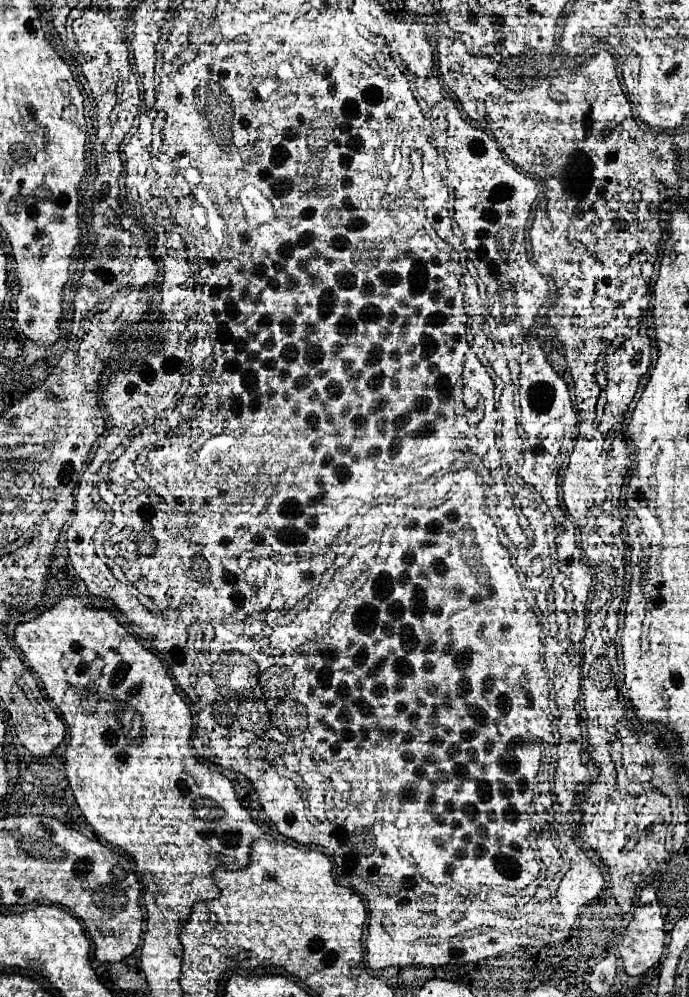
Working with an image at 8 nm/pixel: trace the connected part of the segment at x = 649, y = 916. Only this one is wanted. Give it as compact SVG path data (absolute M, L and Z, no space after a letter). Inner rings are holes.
M651 885L643 887L639 895L639 903L633 913L633 921L627 925L621 941L619 941L619 955L623 959L623 969L627 975L643 975L647 969L651 969L663 955L665 947L665 920L661 915L661 907L655 895L655 889Z

